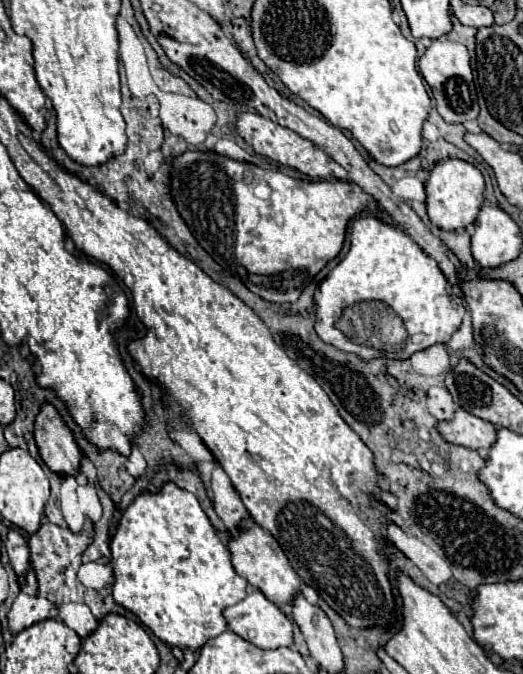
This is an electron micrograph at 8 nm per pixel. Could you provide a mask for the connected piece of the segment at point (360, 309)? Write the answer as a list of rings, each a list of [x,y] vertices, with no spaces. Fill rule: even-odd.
[[[361,214],[353,220],[351,248],[317,286],[315,304],[319,336],[327,344],[361,358],[411,358],[419,350],[447,342],[459,330],[467,312],[463,296],[451,296],[451,284],[447,284],[447,276],[443,276],[439,264],[401,228],[371,214]],[[345,308],[351,310],[345,312]],[[349,318],[355,338],[347,332]],[[391,346],[397,352],[387,350]]]

